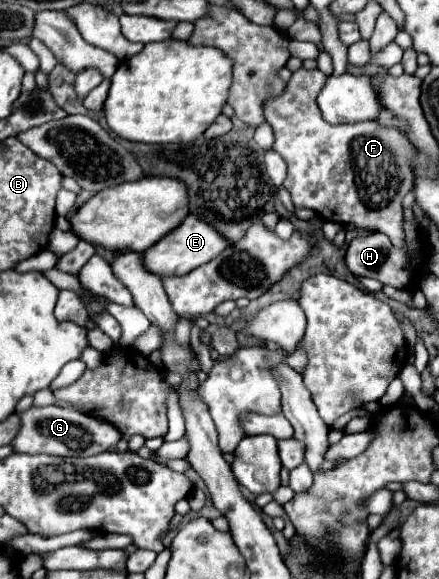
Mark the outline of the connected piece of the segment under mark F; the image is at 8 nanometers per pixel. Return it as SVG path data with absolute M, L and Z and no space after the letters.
M301 67L291 75L279 97L265 101L265 121L275 131L273 149L287 163L283 187L289 191L295 207L311 209L325 221L353 223L363 231L385 233L393 245L405 247L401 201L413 189L409 161L413 147L399 131L385 129L373 121L329 125L317 105L317 95L325 81L327 75L319 69L309 71Z

